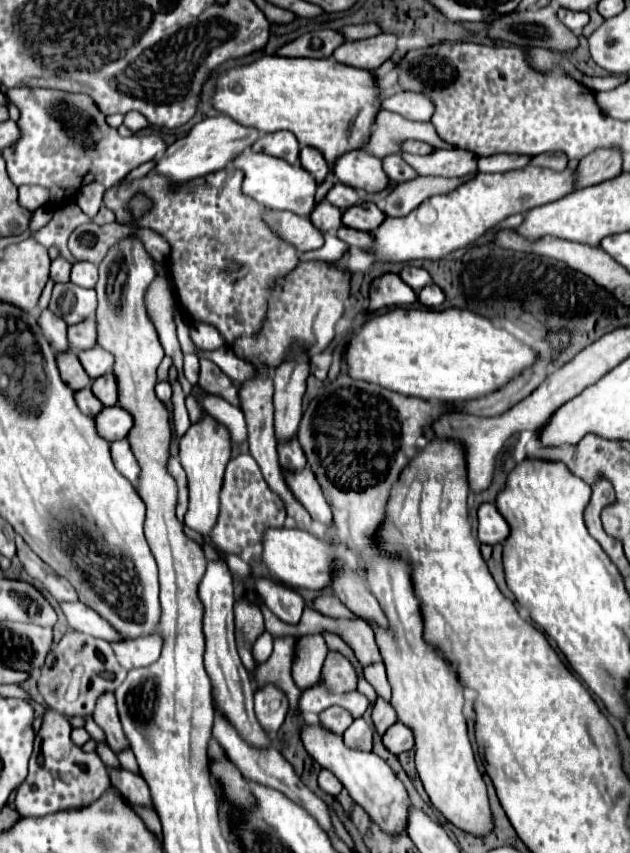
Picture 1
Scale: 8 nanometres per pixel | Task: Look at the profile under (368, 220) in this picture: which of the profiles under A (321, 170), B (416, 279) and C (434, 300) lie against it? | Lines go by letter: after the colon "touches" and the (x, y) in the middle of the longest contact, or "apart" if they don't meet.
A: apart
B: apart
C: apart

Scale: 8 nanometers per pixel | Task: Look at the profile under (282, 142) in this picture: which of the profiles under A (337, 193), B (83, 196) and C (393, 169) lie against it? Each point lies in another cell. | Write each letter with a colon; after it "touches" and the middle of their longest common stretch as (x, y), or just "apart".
A: apart
B: apart
C: apart

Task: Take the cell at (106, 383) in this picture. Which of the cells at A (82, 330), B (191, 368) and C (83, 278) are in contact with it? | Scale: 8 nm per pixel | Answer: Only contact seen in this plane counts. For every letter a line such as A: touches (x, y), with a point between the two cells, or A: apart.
A: apart
B: apart
C: apart

